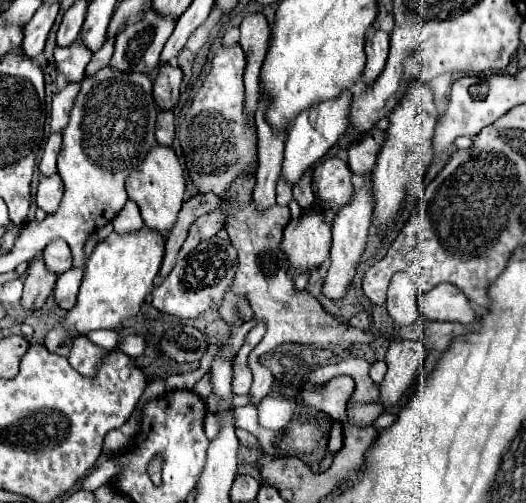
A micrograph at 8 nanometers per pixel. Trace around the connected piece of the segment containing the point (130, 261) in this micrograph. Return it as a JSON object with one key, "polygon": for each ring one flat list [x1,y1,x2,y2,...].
{"polygon":[[145,225,135,233,113,231,105,241,99,241,85,265,85,275,75,307,67,313,63,325,57,325,47,333,45,347,51,353,67,357,71,349,71,329,79,333,89,333,93,329,117,329,121,321,137,315,161,269,165,257,165,241,165,235]]}

